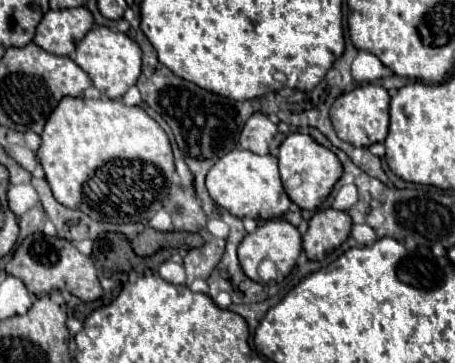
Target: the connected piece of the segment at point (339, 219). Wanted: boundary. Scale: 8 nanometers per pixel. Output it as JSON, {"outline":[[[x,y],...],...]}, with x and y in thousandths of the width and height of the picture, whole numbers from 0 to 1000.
{"outline":[[[716,573],[699,579],[668,645],[668,694],[677,716],[712,716],[734,683],[743,683],[774,634],[774,601],[765,584]]]}

